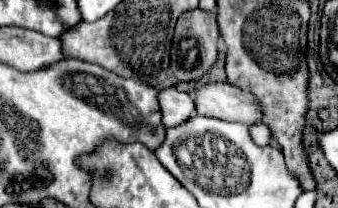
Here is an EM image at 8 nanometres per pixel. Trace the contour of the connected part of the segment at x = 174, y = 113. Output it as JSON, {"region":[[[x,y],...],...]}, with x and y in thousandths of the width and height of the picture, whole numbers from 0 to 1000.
{"region":[[[521,423],[473,433],[467,481],[473,481],[473,519],[479,519],[479,587],[491,615],[533,606],[550,577],[562,577],[568,548],[580,548],[568,462],[550,442],[527,442]]]}

